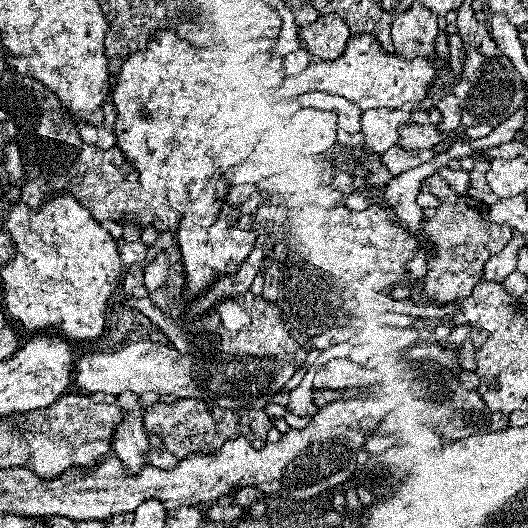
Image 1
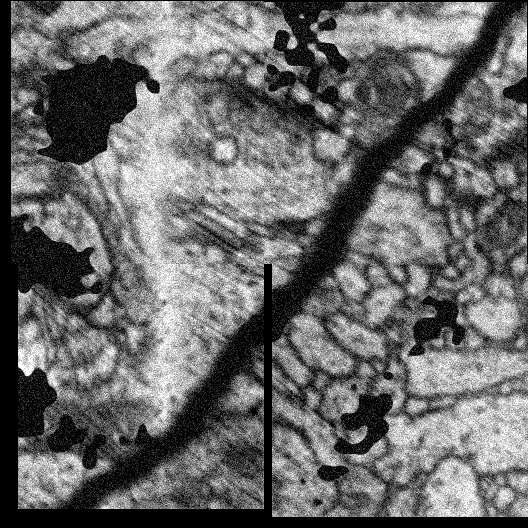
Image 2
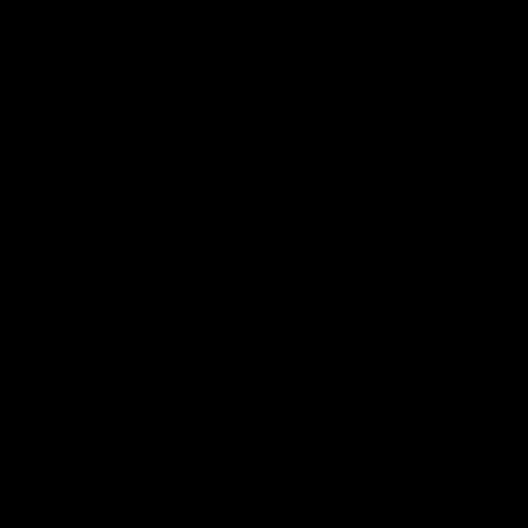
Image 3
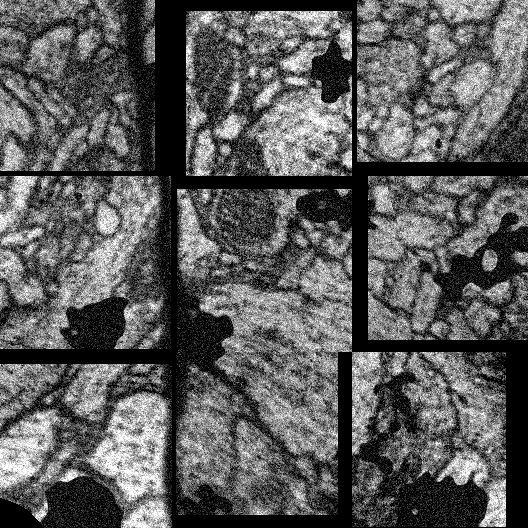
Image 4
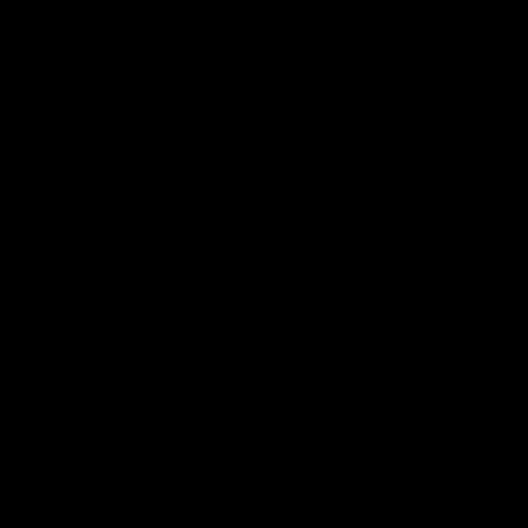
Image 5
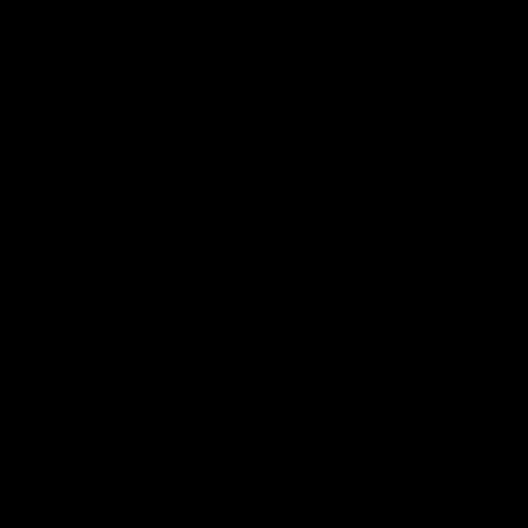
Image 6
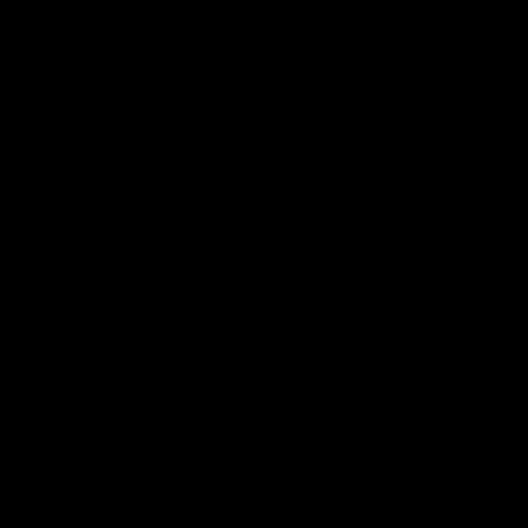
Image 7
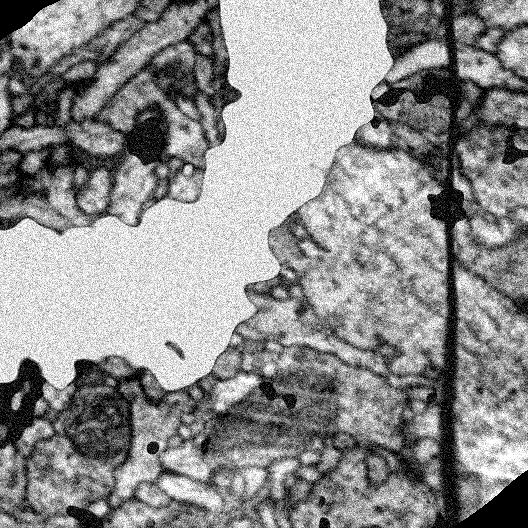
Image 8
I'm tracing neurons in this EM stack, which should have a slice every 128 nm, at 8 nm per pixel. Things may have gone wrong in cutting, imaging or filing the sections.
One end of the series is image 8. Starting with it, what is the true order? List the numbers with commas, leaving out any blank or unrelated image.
8, 2, 4, 1

